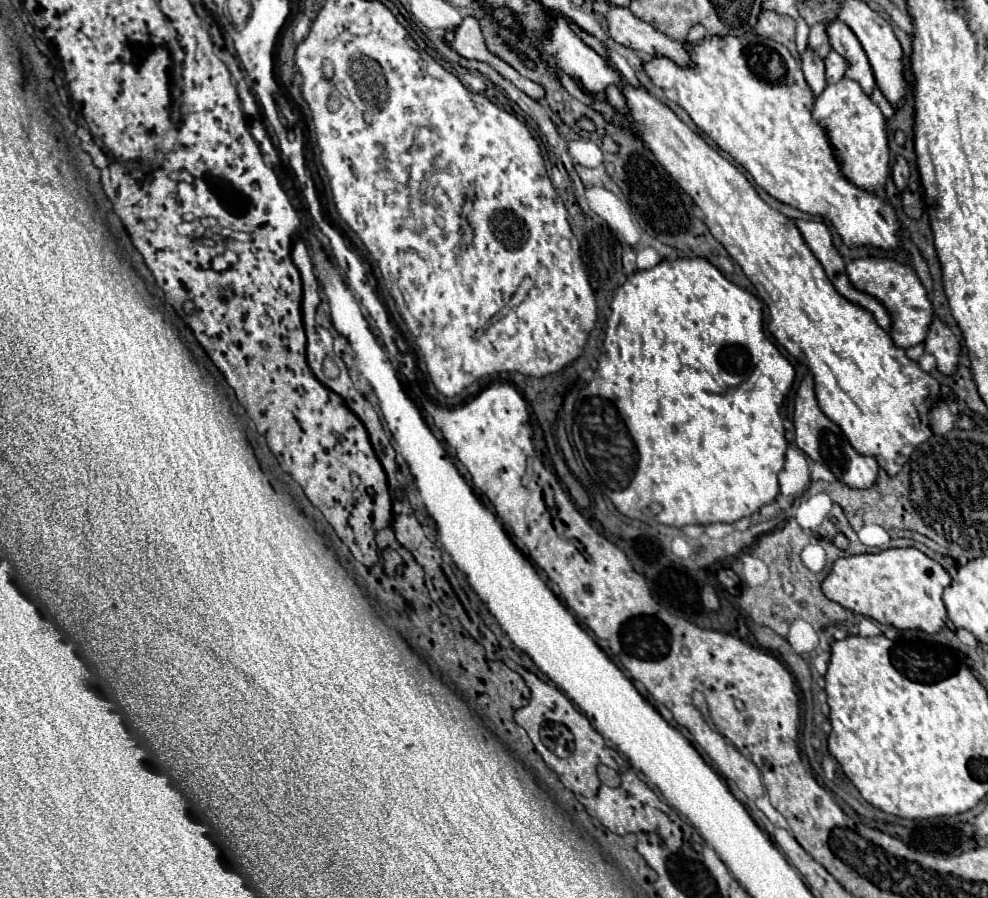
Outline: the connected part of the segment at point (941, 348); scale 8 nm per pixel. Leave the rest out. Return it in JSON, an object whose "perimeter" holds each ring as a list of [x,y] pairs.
{"perimeter":[[[933,318],[925,338],[925,352],[937,358],[937,368],[943,374],[953,374],[959,364],[959,340],[953,330],[945,326],[939,318]]]}

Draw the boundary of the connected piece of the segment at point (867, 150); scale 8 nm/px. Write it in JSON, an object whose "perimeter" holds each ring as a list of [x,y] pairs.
{"perimeter":[[[843,78],[837,84],[829,84],[819,96],[815,96],[815,104],[811,108],[813,118],[825,126],[833,148],[839,154],[843,174],[865,190],[875,190],[885,184],[889,176],[889,146],[885,136],[885,116],[877,108],[877,104],[861,90],[861,86]]]}

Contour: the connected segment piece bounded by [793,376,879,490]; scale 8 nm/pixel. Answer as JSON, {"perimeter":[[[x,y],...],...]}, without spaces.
{"perimeter":[[[805,376],[799,390],[797,390],[793,424],[795,424],[795,444],[797,444],[797,448],[803,450],[811,460],[815,460],[819,464],[825,464],[825,468],[829,468],[841,484],[845,484],[849,488],[855,488],[855,490],[867,490],[867,488],[873,488],[877,484],[877,474],[879,474],[877,458],[875,456],[863,456],[863,454],[855,452],[849,442],[847,442],[847,454],[845,454],[845,434],[841,432],[841,428],[837,424],[829,422],[829,418],[817,406],[811,376]]]}

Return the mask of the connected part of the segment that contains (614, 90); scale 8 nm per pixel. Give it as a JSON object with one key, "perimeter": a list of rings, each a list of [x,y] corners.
{"perimeter":[[[609,86],[609,88],[607,88],[607,102],[609,102],[613,108],[617,108],[619,112],[625,110],[625,98],[623,98],[623,94],[621,94],[621,90],[619,90],[617,86]]]}

